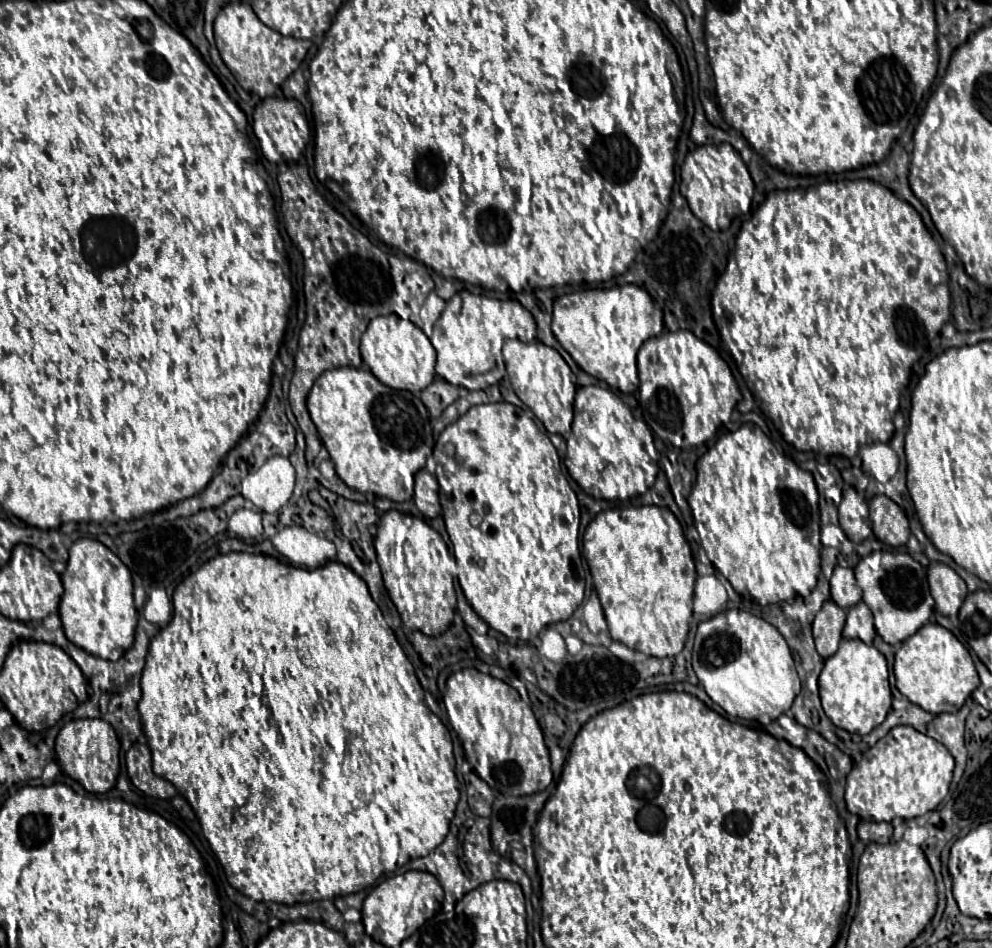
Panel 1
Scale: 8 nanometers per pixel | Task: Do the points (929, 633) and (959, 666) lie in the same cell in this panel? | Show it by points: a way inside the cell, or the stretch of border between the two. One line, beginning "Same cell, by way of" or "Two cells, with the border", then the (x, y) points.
Same cell, by way of (947, 640), (963, 662)

